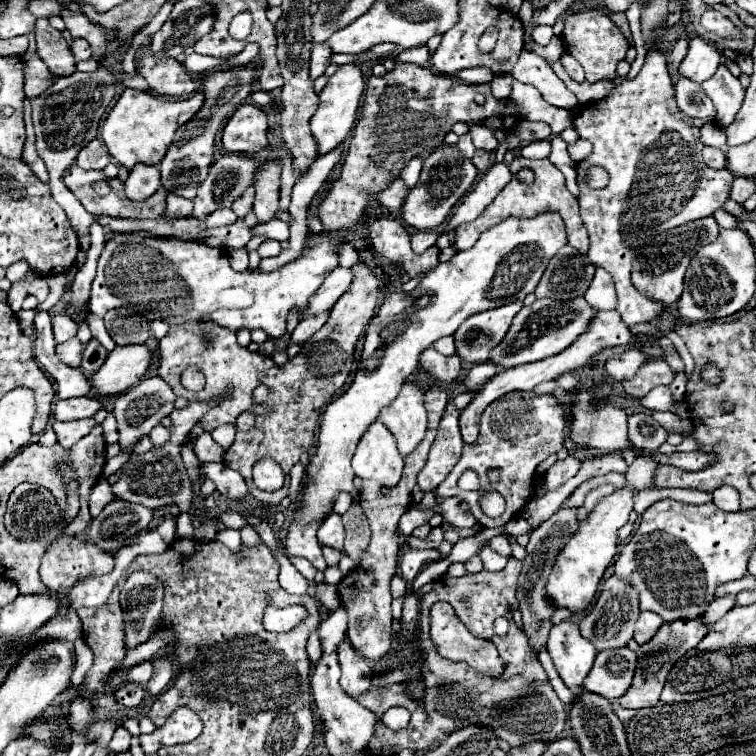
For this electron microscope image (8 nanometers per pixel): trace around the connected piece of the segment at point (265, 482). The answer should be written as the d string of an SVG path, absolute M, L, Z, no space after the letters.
M263 458L253 466L253 482L255 482L255 486L261 486L265 490L269 490L269 486L271 488L273 486L281 488L283 480L285 480L285 474L283 474L281 466L275 460Z

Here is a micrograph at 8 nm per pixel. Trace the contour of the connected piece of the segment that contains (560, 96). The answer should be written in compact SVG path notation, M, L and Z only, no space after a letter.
M529 50L521 52L511 74L523 83L535 86L545 101L553 106L570 110L579 104L576 96L555 76L551 66Z

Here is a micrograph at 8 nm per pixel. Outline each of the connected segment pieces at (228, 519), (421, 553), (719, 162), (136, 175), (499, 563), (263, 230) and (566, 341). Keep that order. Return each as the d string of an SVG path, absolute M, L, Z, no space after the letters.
M227 510L227 512L223 512L217 520L223 522L227 528L235 528L235 530L241 530L241 528L249 526L249 524L247 524L247 518L245 518L241 512L235 512L235 510Z
M407 550L399 560L399 574L407 582L411 582L419 574L419 570L425 562L433 562L433 560L439 560L439 558L441 556L435 550Z
M705 146L703 148L703 162L711 168L725 168L727 160L725 160L725 152L719 150L719 148L711 148L711 146Z
M133 166L129 172L129 178L125 182L125 192L131 200L145 200L157 188L161 186L159 182L159 168L157 166Z
M483 546L481 552L479 552L479 558L483 562L483 568L485 570L491 570L491 572L499 572L505 564L507 564L507 558L505 556L499 556L495 550L491 550L489 546Z
M273 218L271 222L265 222L265 224L257 224L251 228L251 234L253 236L265 236L265 238L273 238L273 240L289 240L289 228L287 228L287 222L279 220L279 218Z
M551 298L535 300L531 306L523 306L513 318L503 342L495 346L489 354L489 362L499 368L513 368L529 362L537 362L551 354L565 350L589 324L595 310L585 302L585 298L575 298L569 302L559 302Z

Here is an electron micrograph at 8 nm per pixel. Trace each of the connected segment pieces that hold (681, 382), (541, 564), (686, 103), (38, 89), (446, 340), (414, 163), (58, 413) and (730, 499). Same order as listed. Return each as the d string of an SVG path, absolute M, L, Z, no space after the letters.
M681 372L681 374L676 374L675 380L673 380L673 382L671 382L671 386L669 386L674 400L682 401L685 398L686 384L687 378L685 378L685 374L683 374L683 372Z
M561 506L549 520L545 520L541 526L537 526L529 534L529 544L525 548L527 556L523 560L523 570L519 574L519 584L517 584L517 604L519 604L519 612L523 616L523 632L527 636L527 642L537 652L547 644L547 636L549 636L549 630L553 626L551 624L551 614L555 610L555 604L547 598L545 584L547 584L551 566L555 564L555 558L557 558L559 550L563 550L565 542L569 542L575 528L579 528L577 508Z
M679 78L675 84L675 100L683 114L691 118L699 118L703 122L713 122L715 108L697 82Z
M25 54L25 94L27 98L33 98L37 94L43 94L47 90L47 86L51 86L51 80L55 80L51 76L51 72L47 70L45 62L37 56L37 54Z
M453 336L443 337L437 340L436 342L434 342L433 347L439 353L445 356L450 356L455 353L454 337Z
M411 158L411 160L409 160L409 164L403 168L401 178L405 180L407 188L413 188L413 186L419 182L421 168L423 168L423 160L421 160L421 158Z
M81 396L81 398L69 398L69 400L57 400L53 408L53 418L59 422L79 420L79 418L91 418L101 408L97 398Z
M723 486L723 488L713 490L711 496L713 496L713 502L715 502L721 510L731 510L731 512L739 510L739 494L737 494L735 488Z

